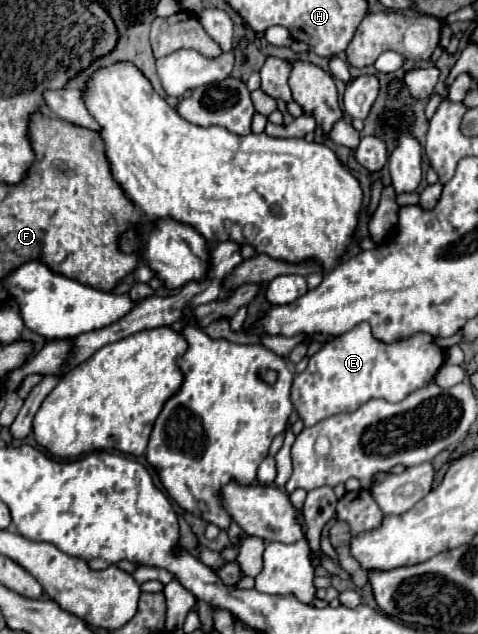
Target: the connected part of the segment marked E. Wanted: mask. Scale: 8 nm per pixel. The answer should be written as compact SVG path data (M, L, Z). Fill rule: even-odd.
M358 324L350 332L328 340L326 346L308 360L306 370L292 382L292 404L304 420L304 426L314 426L334 414L354 412L372 398L400 402L434 380L446 362L444 352L430 334L414 334L414 338L386 344L374 338L370 324Z

